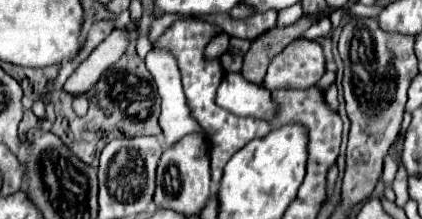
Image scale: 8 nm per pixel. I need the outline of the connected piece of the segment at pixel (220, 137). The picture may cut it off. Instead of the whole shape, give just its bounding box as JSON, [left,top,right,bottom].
[153,19,273,189]

